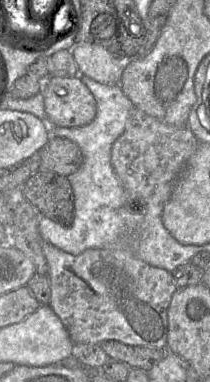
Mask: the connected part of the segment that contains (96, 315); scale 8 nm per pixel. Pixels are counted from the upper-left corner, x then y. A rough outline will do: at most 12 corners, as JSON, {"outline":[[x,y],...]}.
{"outline":[[42,241],[48,305],[78,344],[165,349],[171,272]]}

